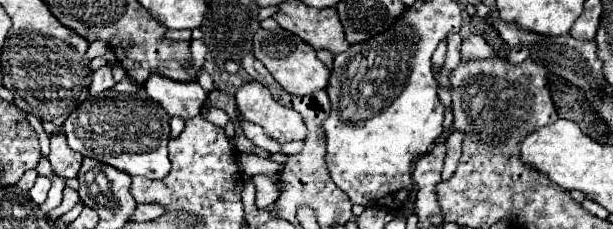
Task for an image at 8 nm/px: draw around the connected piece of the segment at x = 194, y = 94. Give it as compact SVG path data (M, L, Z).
M150 75L150 79L146 79L146 91L168 115L180 115L184 119L198 115L208 97L198 81L174 83L172 79L162 79L162 75Z

